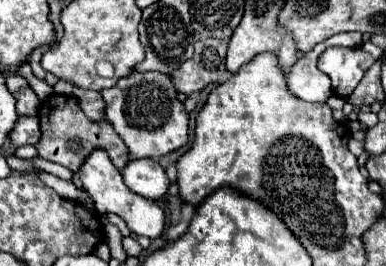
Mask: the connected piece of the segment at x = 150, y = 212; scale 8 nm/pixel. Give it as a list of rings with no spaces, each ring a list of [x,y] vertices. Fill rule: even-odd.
[[[97,149],[93,151],[83,169],[79,171],[79,177],[81,177],[81,183],[83,183],[83,189],[91,195],[91,199],[95,201],[95,209],[97,213],[115,213],[119,215],[129,231],[133,231],[135,235],[145,235],[149,239],[157,239],[163,235],[163,227],[165,227],[165,213],[163,209],[155,203],[155,201],[149,201],[145,197],[137,197],[125,183],[123,183],[123,177],[119,173],[119,169],[111,163],[109,155],[103,151],[103,149]]]

